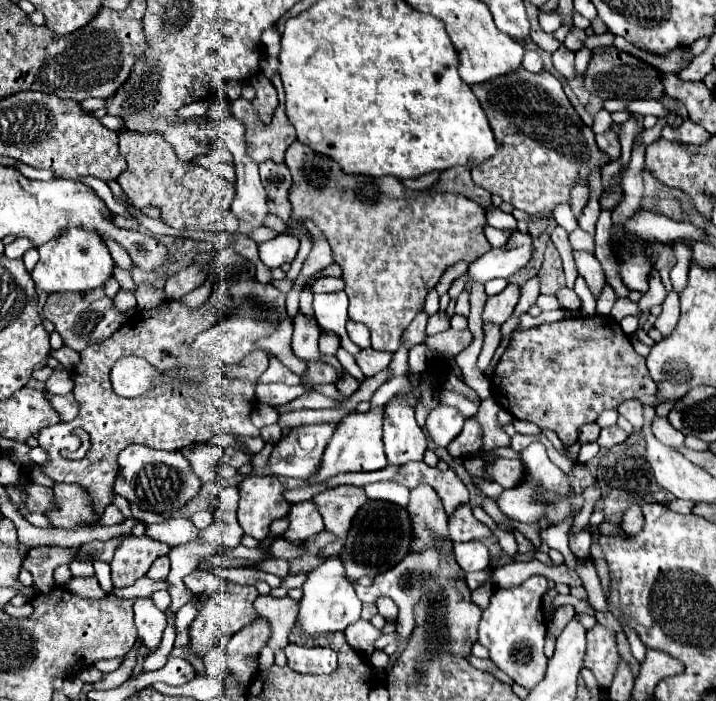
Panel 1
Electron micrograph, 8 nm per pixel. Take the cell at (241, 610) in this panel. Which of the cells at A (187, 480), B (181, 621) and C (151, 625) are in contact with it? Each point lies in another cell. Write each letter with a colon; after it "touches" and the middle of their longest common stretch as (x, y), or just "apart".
A: apart
B: touches (197, 611)
C: apart

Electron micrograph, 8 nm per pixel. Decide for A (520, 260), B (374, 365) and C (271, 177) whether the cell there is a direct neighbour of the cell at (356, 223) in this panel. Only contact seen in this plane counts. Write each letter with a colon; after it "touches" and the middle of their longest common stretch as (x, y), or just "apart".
A: touches (480, 256)
B: touches (381, 350)
C: touches (289, 191)

